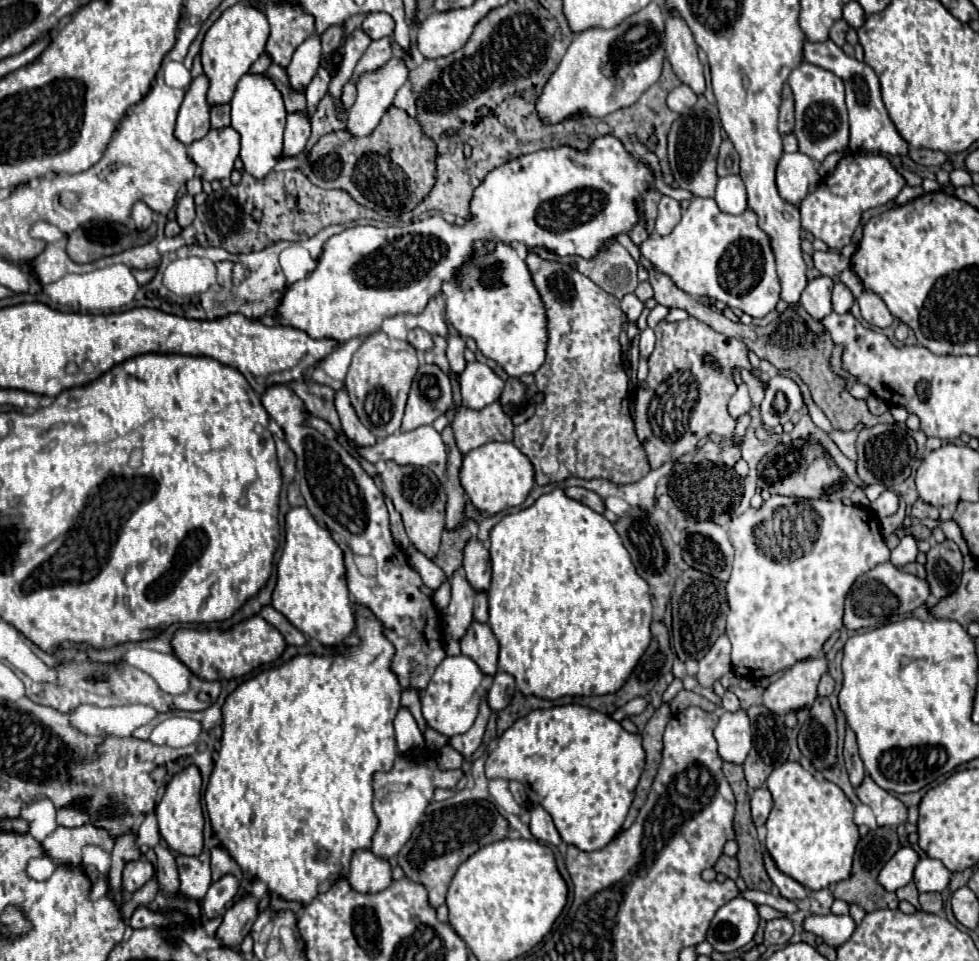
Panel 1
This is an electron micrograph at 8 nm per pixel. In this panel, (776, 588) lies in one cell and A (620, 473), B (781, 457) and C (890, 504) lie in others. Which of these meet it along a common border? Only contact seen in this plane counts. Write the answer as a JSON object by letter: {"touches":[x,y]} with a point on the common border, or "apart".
{"A":"apart","B":{"touches":[806,498]},"C":{"touches":[874,513]}}

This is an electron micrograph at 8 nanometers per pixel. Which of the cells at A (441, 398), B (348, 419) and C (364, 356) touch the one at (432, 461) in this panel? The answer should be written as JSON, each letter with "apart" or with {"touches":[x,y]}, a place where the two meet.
{"A":{"touches":[416,427]},"B":{"touches":[368,446]},"C":{"touches":[388,435]}}

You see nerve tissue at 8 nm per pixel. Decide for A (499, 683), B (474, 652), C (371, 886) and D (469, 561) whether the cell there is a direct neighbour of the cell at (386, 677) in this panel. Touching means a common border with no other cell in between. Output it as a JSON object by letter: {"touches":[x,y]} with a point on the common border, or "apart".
{"A":"apart","B":"apart","C":{"touches":[351,859]},"D":"apart"}

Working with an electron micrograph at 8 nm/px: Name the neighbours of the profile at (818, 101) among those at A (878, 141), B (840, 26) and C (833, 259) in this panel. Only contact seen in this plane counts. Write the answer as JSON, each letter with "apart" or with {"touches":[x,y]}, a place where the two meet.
{"A":{"touches":[844,93]},"B":"apart","C":"apart"}

